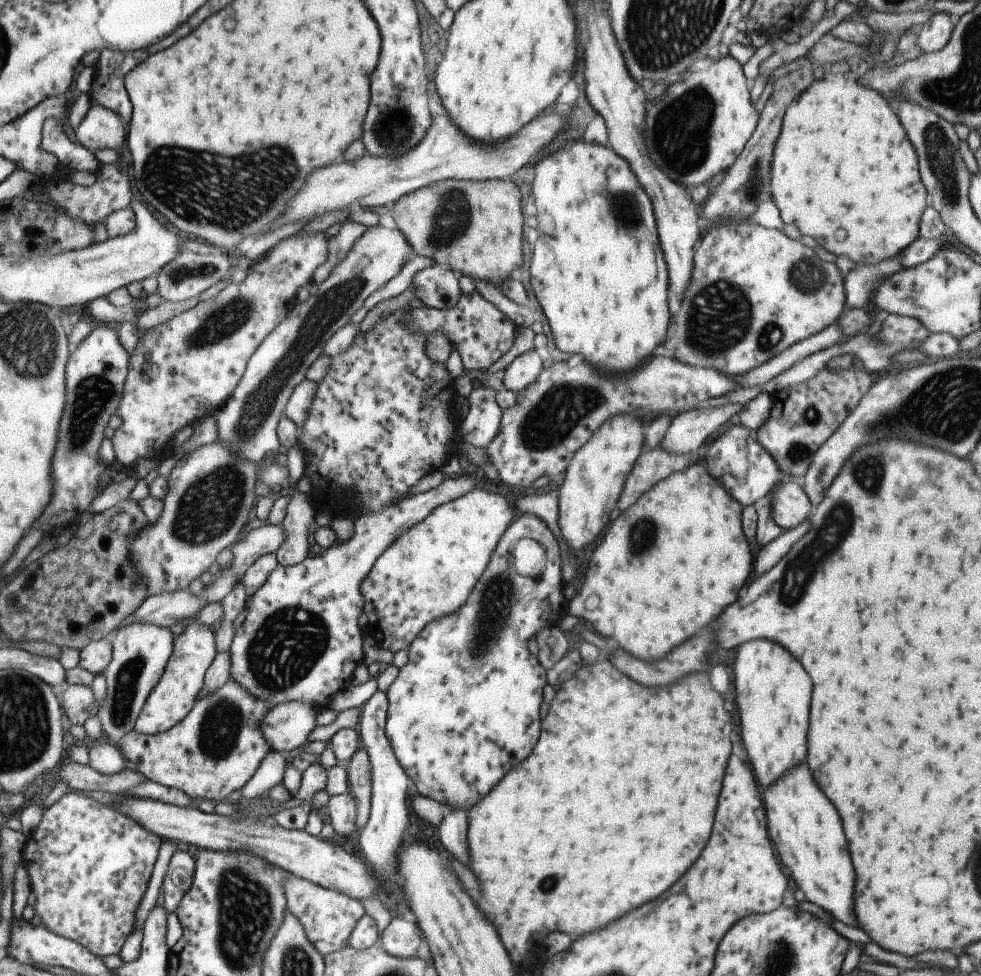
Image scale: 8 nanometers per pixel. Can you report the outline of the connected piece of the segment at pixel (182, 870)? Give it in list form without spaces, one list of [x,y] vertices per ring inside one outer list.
[[[177,850],[172,854],[160,889],[159,906],[165,912],[175,912],[177,903],[191,884],[193,869],[194,858],[186,851]]]

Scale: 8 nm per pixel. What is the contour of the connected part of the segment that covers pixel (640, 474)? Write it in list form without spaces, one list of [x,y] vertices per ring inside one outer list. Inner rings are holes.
[[[657,446],[654,449],[643,448],[629,474],[624,478],[615,513],[617,508],[625,510],[627,506],[631,506],[631,502],[635,502],[641,494],[660,480],[690,465],[686,457],[687,455],[669,454]]]

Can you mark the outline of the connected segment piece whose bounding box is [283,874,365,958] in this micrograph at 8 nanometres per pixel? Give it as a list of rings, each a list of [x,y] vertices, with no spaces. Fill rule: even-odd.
[[[290,874],[284,879],[286,910],[301,924],[306,941],[322,958],[348,945],[347,939],[355,923],[365,914],[359,901],[344,894],[316,885],[308,880]]]

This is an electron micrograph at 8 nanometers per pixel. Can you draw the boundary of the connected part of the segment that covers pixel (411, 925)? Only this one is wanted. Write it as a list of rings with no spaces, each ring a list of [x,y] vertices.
[[[392,918],[380,935],[383,950],[394,957],[415,957],[422,940],[420,930],[413,919]]]

